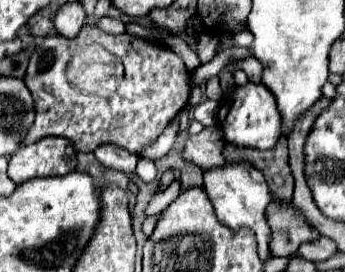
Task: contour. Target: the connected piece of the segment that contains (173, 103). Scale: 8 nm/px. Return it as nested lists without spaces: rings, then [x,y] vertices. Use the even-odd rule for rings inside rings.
[[[84,26],[80,38],[74,40],[62,36],[42,38],[30,56],[24,80],[36,100],[36,120],[24,144],[32,144],[46,136],[62,136],[72,140],[78,152],[92,152],[96,146],[112,142],[130,150],[132,154],[140,154],[142,148],[152,144],[170,124],[170,120],[182,110],[192,90],[190,72],[182,64],[180,56],[176,56],[172,50],[154,46],[132,34],[104,34],[92,26]],[[78,44],[100,44],[122,60],[124,80],[112,96],[86,96],[68,84],[66,66],[78,50]]]

